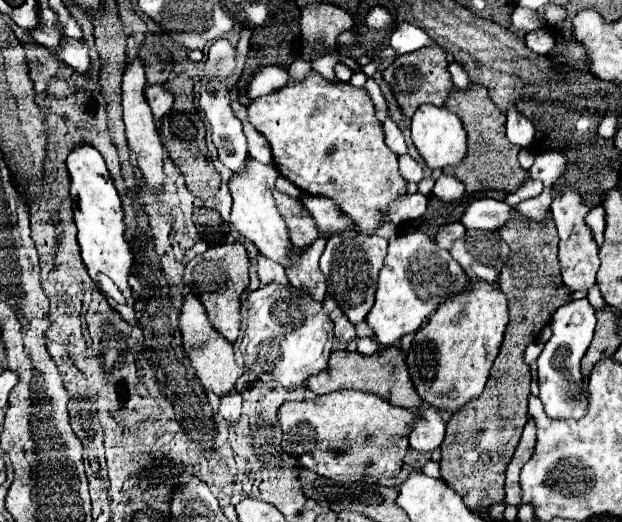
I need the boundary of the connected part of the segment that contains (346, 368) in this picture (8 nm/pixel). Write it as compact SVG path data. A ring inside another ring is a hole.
M389 346L381 352L371 354L371 356L361 356L359 352L337 350L331 354L327 370L323 370L307 380L307 390L315 392L315 394L327 394L333 390L343 390L343 388L371 392L371 394L387 400L389 404L399 406L399 408L407 408L407 410L419 408L419 404L421 404L421 400L419 400L419 396L409 380L405 354L395 346Z

